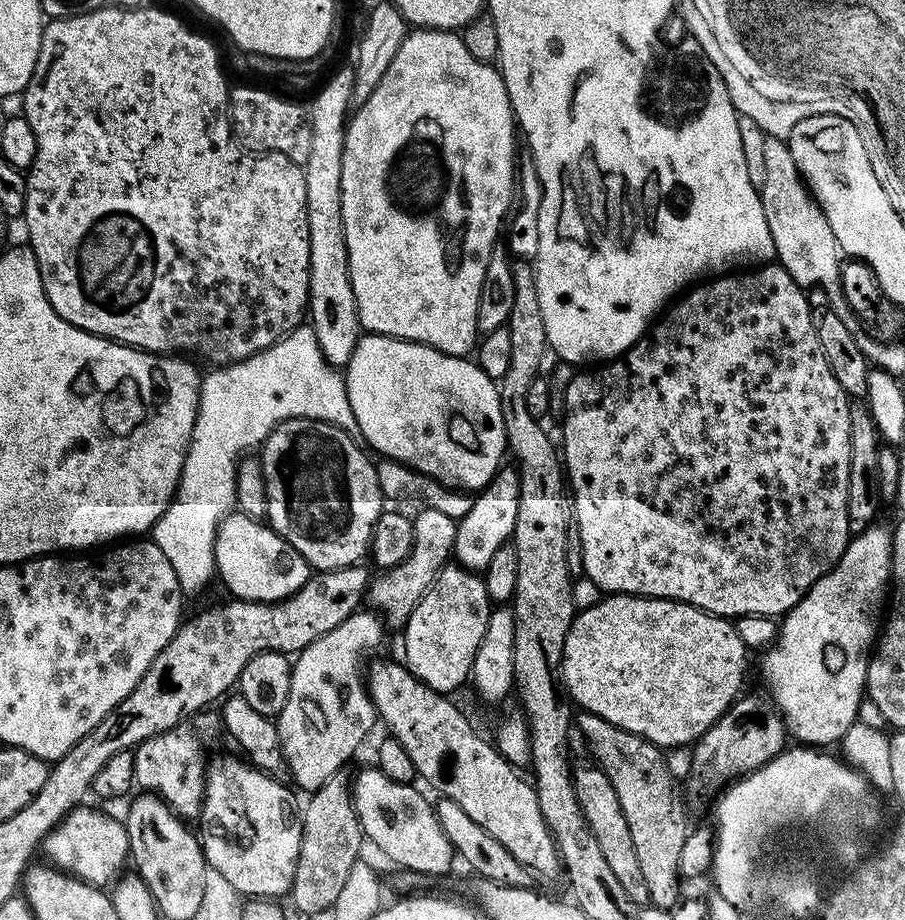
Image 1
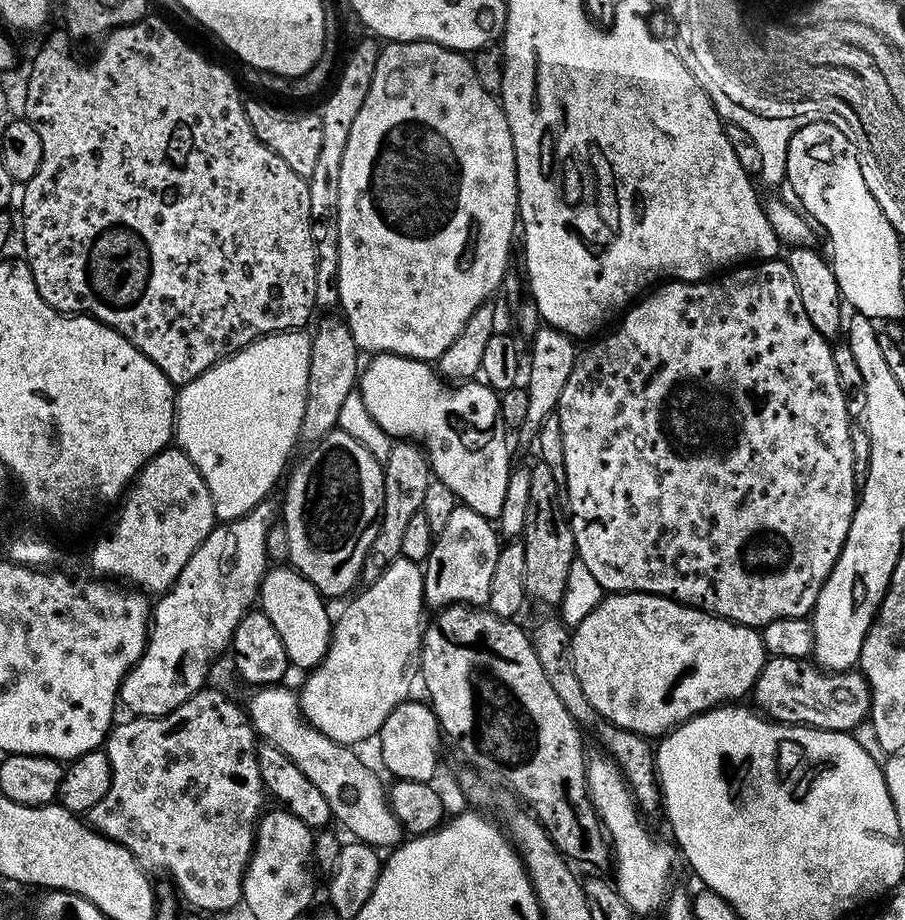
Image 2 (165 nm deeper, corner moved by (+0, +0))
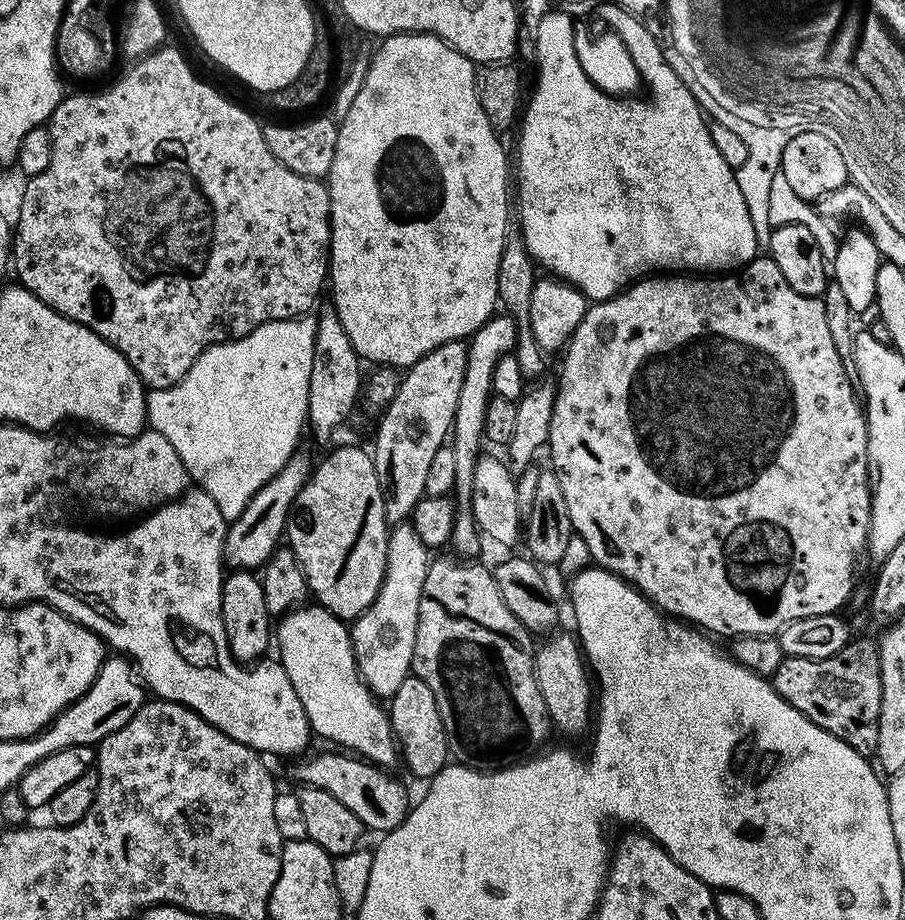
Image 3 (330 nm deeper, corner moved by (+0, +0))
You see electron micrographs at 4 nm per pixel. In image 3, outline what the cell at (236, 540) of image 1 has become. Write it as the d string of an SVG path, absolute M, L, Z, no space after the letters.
M296 606L284 613L278 620L278 648L280 644L279 663L283 664L290 682L294 686L294 694L302 702L306 710L308 725L317 737L325 736L333 740L344 750L351 750L357 757L363 758L377 766L392 766L397 763L398 745L392 734L392 721L379 699L373 696L367 684L360 679L356 666L356 655L352 649L352 633L349 625L338 619L333 612L322 607Z

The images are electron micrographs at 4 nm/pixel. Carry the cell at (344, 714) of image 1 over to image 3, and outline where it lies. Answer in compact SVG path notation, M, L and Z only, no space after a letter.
M410 522L395 525L388 534L386 574L374 602L351 621L352 649L360 679L373 696L390 698L412 672L412 655L418 630L418 602L430 563L430 549Z

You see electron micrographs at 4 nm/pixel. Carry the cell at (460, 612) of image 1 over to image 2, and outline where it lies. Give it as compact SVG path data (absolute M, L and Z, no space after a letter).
M458 506L450 514L446 526L435 533L428 559L422 565L424 573L424 603L439 610L452 604L487 605L490 577L502 547L501 537L493 521L469 508Z

